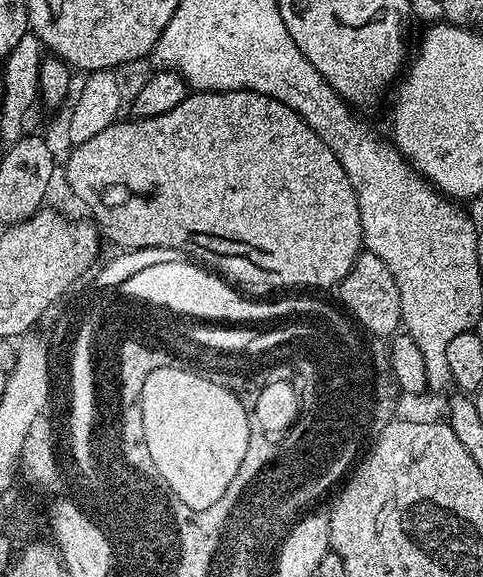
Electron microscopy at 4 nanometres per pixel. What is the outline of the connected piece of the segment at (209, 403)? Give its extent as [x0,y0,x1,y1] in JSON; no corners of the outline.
[141,368,249,510]

